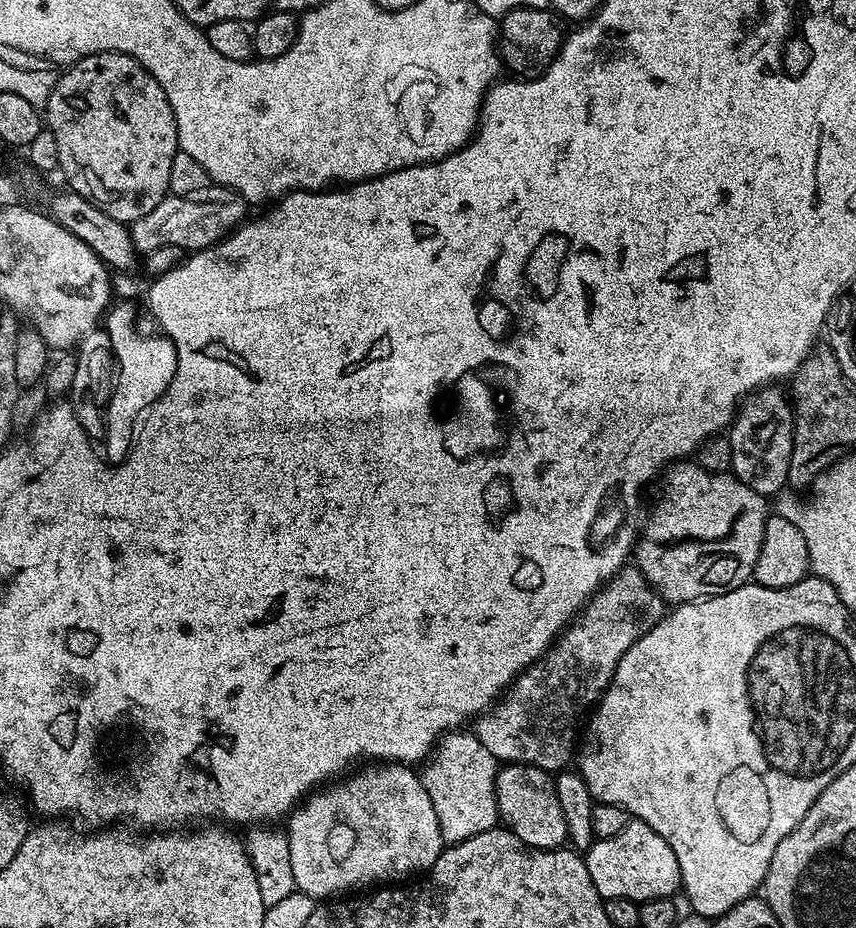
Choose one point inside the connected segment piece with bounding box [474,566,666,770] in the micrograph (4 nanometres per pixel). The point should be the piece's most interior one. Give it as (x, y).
(534, 722)

